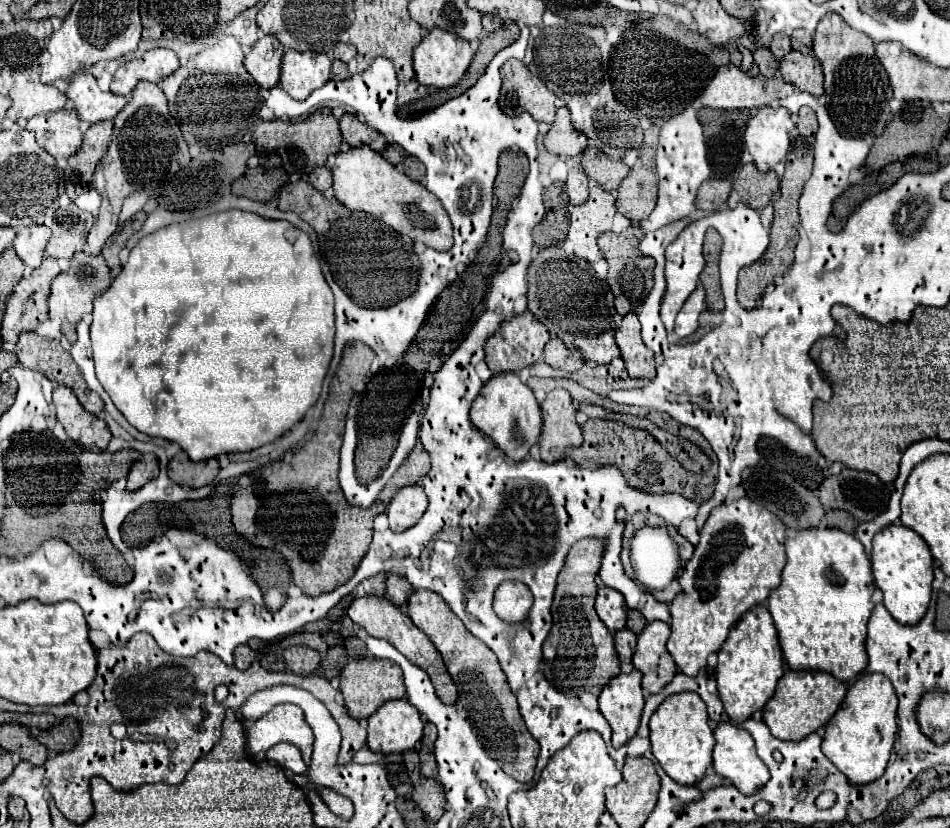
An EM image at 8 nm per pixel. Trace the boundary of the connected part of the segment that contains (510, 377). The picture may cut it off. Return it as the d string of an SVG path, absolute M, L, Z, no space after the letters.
M503 372L495 374L481 390L481 394L475 398L473 408L469 412L471 424L493 440L493 444L505 452L513 462L519 462L529 456L529 450L539 442L543 420L541 420L541 408L531 392L529 386L525 386L515 372Z

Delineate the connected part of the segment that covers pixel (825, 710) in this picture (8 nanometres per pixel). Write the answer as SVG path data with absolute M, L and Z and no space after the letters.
M787 670L779 680L773 698L763 708L763 722L779 740L803 740L807 734L813 734L833 718L845 698L845 692L847 686L831 674Z

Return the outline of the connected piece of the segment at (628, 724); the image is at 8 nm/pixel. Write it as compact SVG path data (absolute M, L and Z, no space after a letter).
M633 670L631 674L615 676L603 688L603 692L599 696L599 710L601 710L601 714L607 718L607 722L613 728L613 746L615 748L621 748L623 744L627 744L637 734L643 704L645 704L645 696L643 696L643 688L641 688L641 674L637 670Z

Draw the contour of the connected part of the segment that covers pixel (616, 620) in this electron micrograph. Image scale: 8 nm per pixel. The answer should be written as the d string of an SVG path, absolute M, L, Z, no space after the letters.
M607 586L599 588L595 610L611 632L617 632L617 630L625 628L627 608L625 608L623 594L619 594L619 592L615 592L613 588L607 588Z

